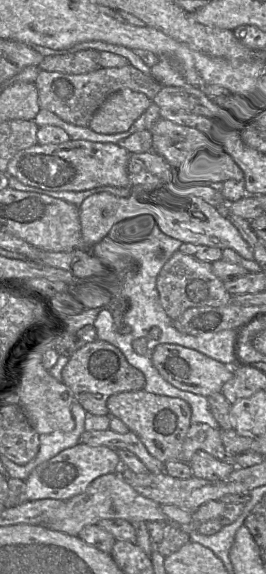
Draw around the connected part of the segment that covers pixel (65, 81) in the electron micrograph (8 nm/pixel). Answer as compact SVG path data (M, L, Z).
M131 64L118 68L98 68L95 71L79 75L39 71L35 85L42 109L53 112L65 122L80 127L89 127L95 112L114 92L128 88L143 93L152 100L163 88L163 85L151 75L144 74Z

